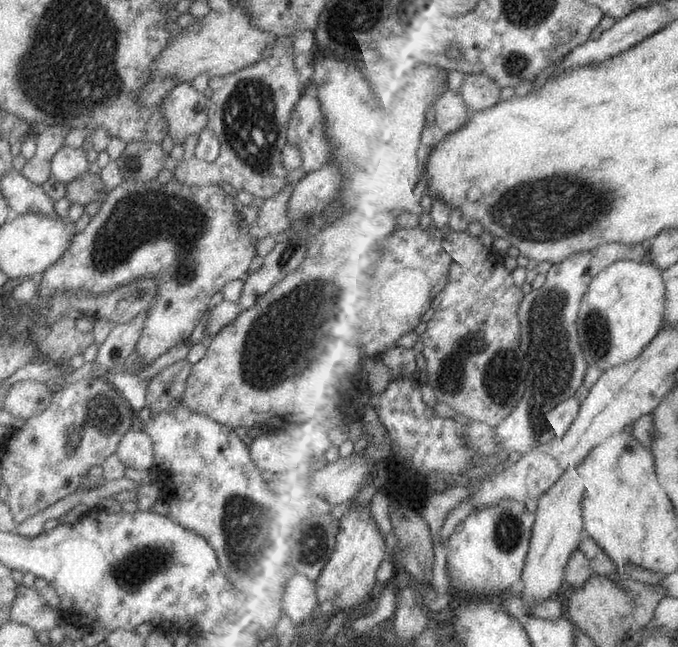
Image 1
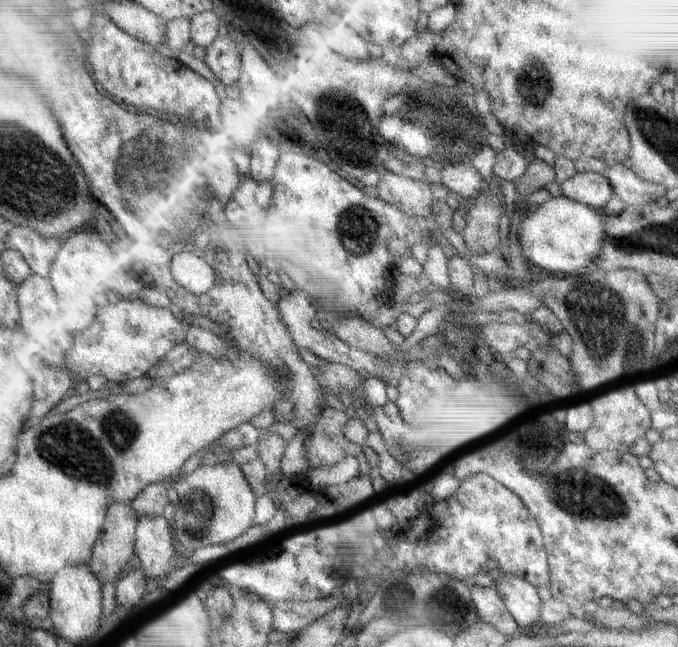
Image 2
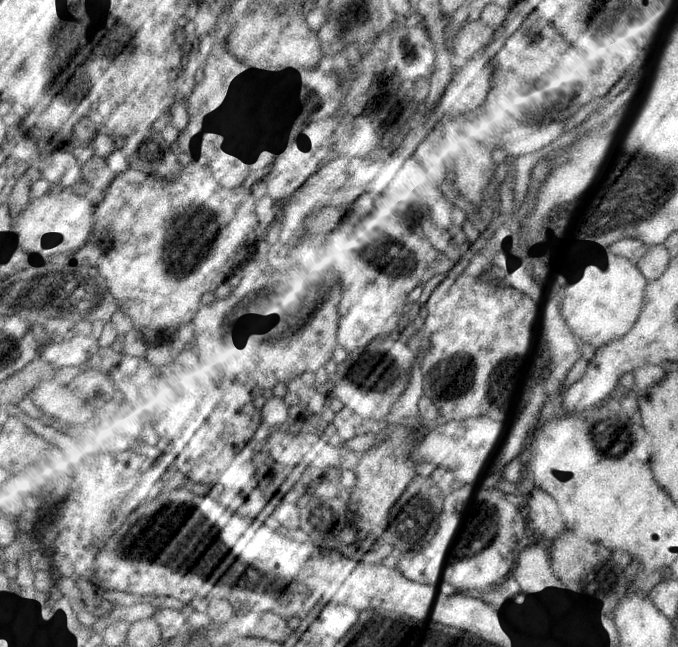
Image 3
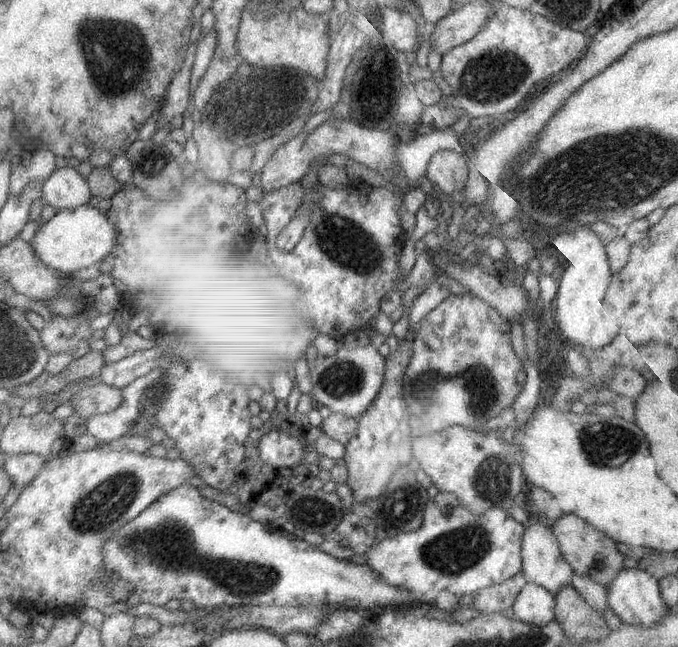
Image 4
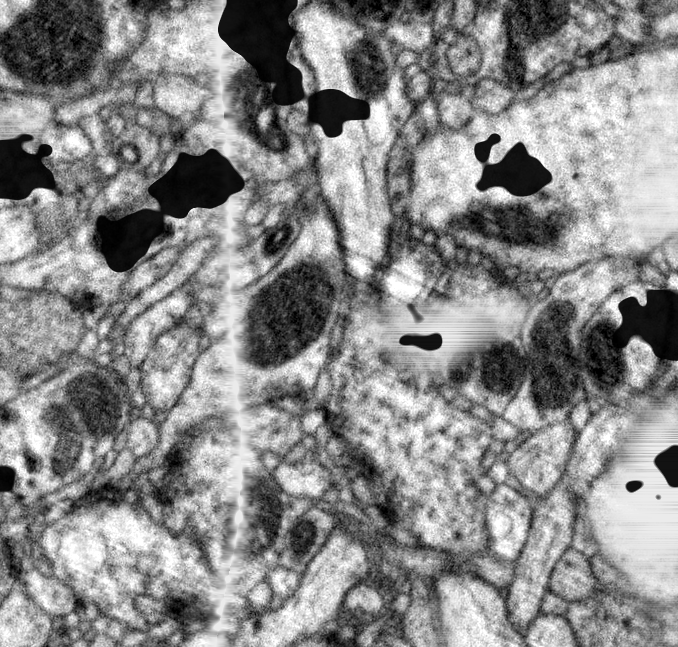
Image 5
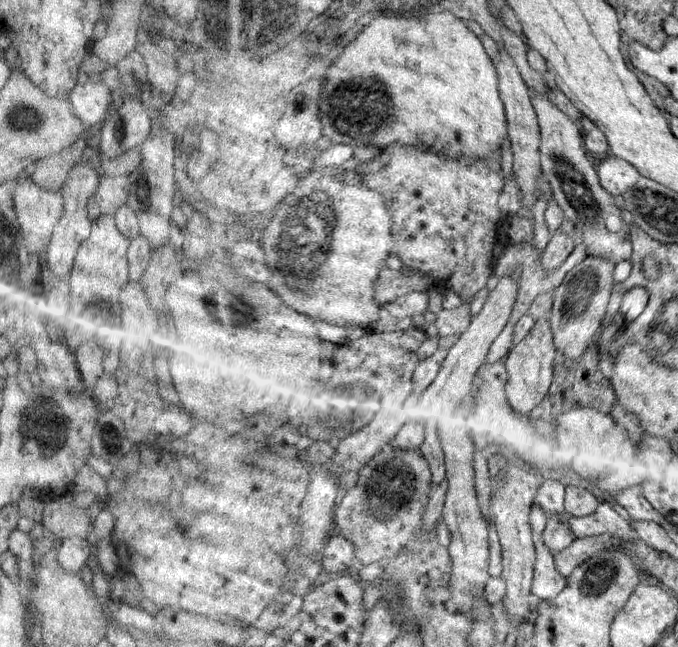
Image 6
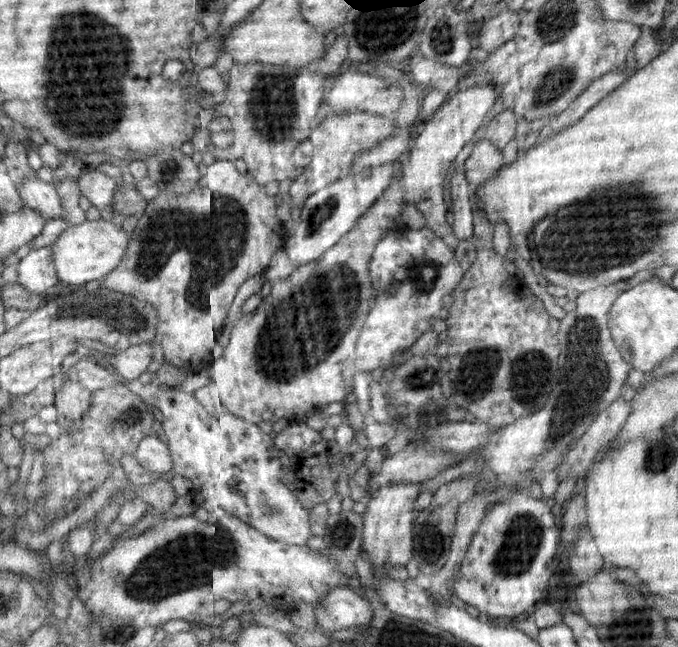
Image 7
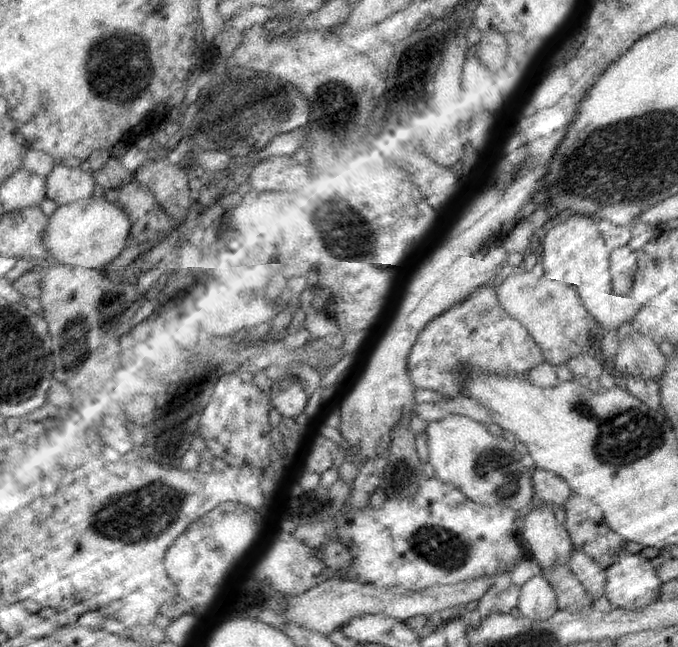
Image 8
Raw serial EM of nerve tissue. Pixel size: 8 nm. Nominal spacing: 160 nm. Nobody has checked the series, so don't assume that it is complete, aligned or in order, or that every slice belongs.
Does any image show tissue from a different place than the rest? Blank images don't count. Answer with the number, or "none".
6

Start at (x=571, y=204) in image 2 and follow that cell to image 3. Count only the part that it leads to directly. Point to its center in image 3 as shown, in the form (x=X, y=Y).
(x=54, y=224)

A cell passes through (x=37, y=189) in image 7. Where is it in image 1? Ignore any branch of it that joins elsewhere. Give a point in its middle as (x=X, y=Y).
(x=22, y=197)

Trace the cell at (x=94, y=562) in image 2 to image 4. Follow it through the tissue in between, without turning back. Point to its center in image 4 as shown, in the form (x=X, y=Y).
(x=589, y=553)

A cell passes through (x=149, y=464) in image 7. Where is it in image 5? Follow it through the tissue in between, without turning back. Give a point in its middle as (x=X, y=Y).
(x=142, y=436)

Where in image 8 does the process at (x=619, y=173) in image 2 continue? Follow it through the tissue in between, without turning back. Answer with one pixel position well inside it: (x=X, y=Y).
(x=25, y=189)

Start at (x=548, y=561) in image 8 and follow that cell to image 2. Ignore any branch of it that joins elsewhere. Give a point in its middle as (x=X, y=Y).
(x=153, y=545)

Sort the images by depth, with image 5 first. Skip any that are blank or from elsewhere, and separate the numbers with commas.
5, 1, 7, 3, 4, 8, 2

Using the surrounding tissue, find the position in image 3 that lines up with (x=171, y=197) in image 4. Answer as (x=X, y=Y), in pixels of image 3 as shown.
(x=173, y=193)

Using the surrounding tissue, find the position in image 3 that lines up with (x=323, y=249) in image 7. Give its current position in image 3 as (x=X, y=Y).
(x=298, y=247)

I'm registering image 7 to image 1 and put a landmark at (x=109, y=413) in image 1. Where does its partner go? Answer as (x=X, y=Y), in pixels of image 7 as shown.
(x=139, y=417)

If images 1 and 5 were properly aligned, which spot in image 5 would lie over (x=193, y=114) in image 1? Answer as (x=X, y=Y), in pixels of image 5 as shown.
(x=192, y=101)

